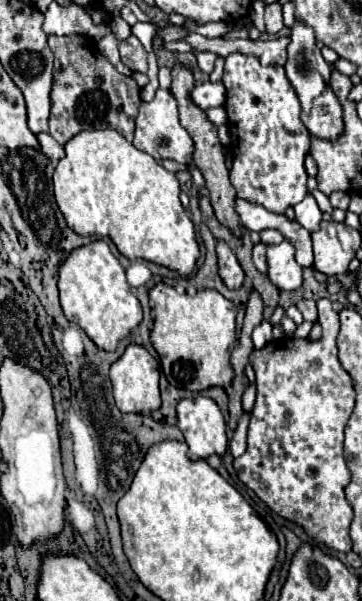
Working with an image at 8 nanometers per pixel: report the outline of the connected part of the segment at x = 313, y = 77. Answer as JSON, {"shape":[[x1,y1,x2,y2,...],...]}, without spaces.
{"shape":[[293,24,291,28,291,42,287,46,287,64,285,64,287,78,291,86,297,92,297,98,301,102,303,114,301,120,311,136,319,136,321,140,337,140,343,134,345,120,343,120,343,106,339,104,339,98,335,92,331,92,331,64,325,62,321,56,321,50,315,48,315,34,313,28,307,24]]}

